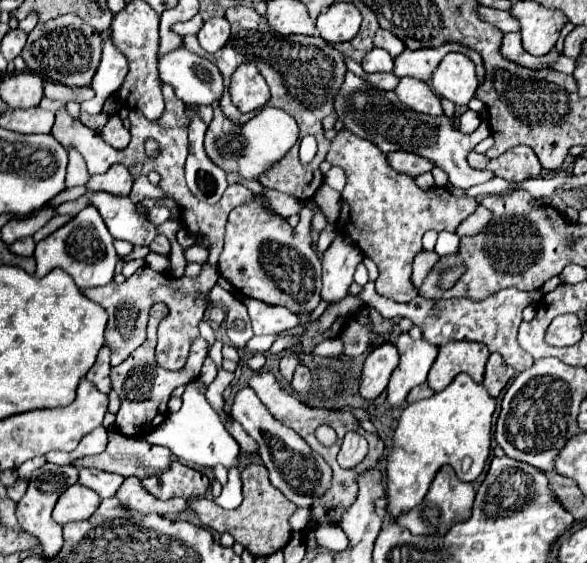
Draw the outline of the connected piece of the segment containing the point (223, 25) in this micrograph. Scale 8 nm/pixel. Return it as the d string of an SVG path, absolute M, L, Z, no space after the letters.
M210 18L204 22L197 38L201 47L209 53L215 53L226 44L230 36L230 24L226 18Z

